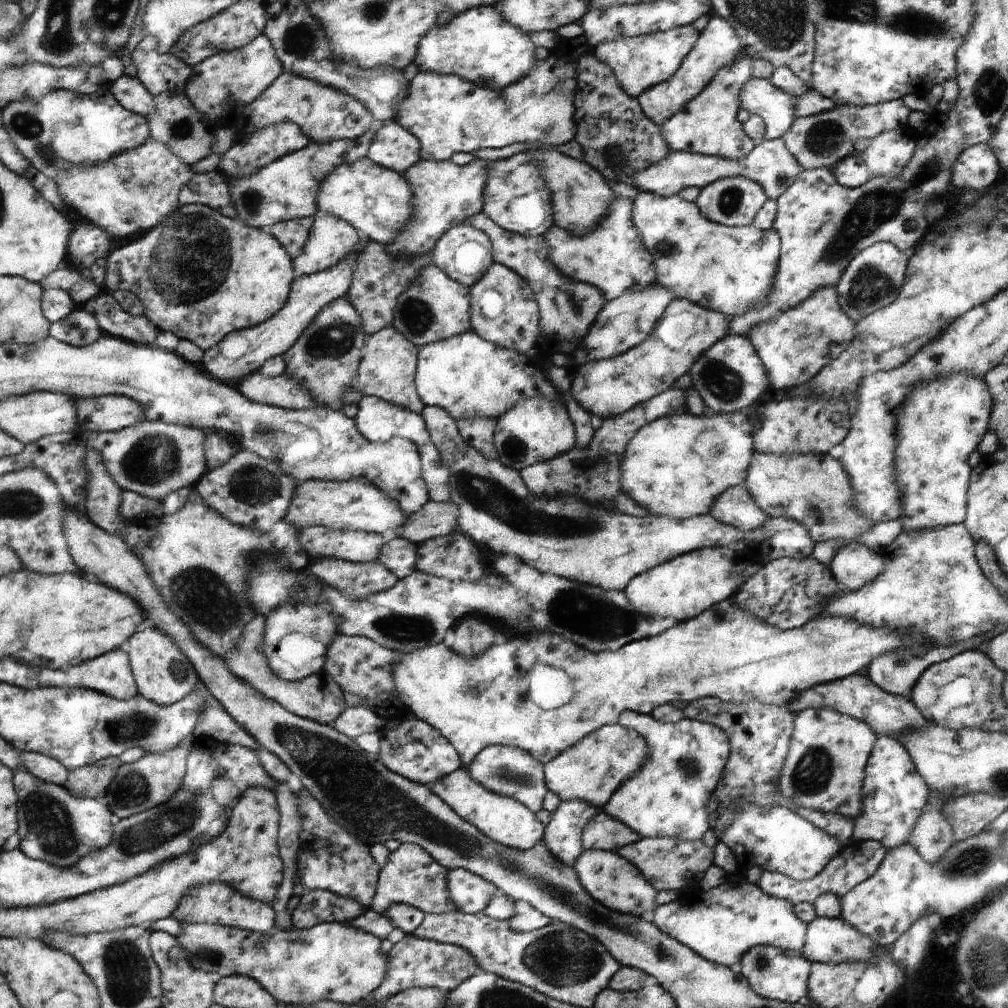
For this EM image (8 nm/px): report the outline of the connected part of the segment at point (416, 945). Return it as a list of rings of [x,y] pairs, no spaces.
[[[413,934],[405,935],[400,942],[396,942],[388,953],[388,957],[389,974],[387,980],[374,994],[370,995],[368,1004],[370,1002],[385,1002],[399,990],[403,991],[414,987],[434,987],[449,993],[480,970],[469,950],[464,950],[461,946],[421,939]]]

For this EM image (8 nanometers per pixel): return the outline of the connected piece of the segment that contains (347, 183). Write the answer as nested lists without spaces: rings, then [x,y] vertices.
[[[366,158],[354,164],[341,164],[324,180],[318,200],[318,214],[330,214],[348,221],[359,230],[364,242],[394,244],[412,222],[414,200],[411,184],[401,173]]]

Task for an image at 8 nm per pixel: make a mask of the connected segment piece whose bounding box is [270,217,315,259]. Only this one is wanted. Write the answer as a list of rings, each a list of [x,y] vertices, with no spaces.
[[[315,217],[294,219],[285,223],[275,224],[271,229],[271,235],[276,237],[285,249],[295,259],[303,254],[307,240],[311,236],[311,230],[314,226]]]

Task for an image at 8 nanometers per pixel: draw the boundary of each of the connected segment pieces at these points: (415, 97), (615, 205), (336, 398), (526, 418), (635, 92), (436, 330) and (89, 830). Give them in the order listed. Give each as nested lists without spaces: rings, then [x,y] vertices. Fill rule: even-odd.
[[[551,50],[547,58],[537,60],[536,66],[528,75],[514,84],[508,84],[502,90],[470,84],[454,74],[436,74],[436,72],[419,72],[408,84],[407,98],[399,105],[399,112],[394,119],[413,133],[421,142],[421,158],[427,161],[442,162],[450,160],[456,152],[471,153],[479,148],[508,148],[508,144],[547,144],[556,146],[574,140],[578,134],[575,121],[575,95],[578,88],[577,54],[567,59],[561,58],[556,50]],[[548,80],[552,80],[550,92],[556,94],[554,100],[546,102]]]
[[[612,199],[607,215],[584,236],[553,226],[544,238],[551,246],[552,260],[560,267],[560,272],[564,271],[564,276],[596,285],[606,294],[608,301],[658,284],[655,258],[640,238],[634,223],[634,204],[630,200]]]
[[[346,296],[334,300],[319,312],[298,342],[283,354],[286,374],[306,386],[317,405],[340,411],[346,405],[344,392],[355,385],[359,376],[364,331],[363,319],[351,301]]]
[[[520,400],[506,415],[500,416],[496,424],[495,445],[499,453],[498,459],[503,465],[519,472],[540,461],[570,452],[576,446],[576,441],[574,423],[561,400]]]
[[[684,25],[668,31],[646,34],[646,36],[607,40],[594,49],[594,54],[615,69],[615,75],[623,91],[628,93],[628,96],[636,98],[656,84],[670,80],[698,40],[699,32],[694,25]]]
[[[435,265],[424,266],[398,300],[393,327],[416,348],[450,339],[473,330],[471,304],[471,290],[467,285],[460,284]]]
[[[26,766],[16,770],[15,785],[20,799],[20,847],[28,856],[72,868],[110,846],[115,839],[117,817],[104,799],[78,797],[65,786],[36,778]]]

